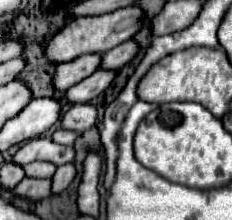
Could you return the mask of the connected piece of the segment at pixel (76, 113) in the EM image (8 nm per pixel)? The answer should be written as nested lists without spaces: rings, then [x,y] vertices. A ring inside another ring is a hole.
[[[78,103],[72,105],[64,117],[62,117],[62,127],[64,129],[74,129],[76,133],[84,133],[96,123],[98,117],[98,107],[92,103]]]

